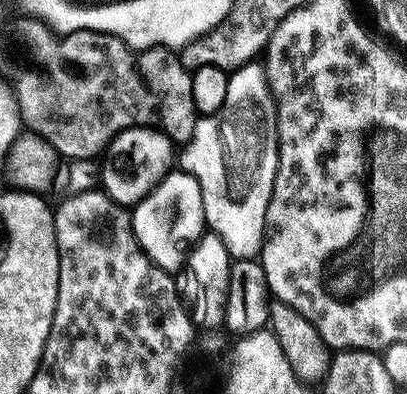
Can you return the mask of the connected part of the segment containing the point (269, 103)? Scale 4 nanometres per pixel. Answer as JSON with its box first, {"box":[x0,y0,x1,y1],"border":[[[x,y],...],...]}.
{"box":[178,60,276,260],"border":[[[253,60],[237,70],[231,71],[226,84],[226,98],[222,108],[213,114],[197,117],[194,130],[188,141],[183,143],[178,162],[195,178],[202,192],[202,208],[207,229],[226,244],[228,256],[233,260],[255,259],[264,242],[264,223],[270,204],[272,185],[276,179],[276,132],[274,119],[276,102],[268,88],[268,78],[259,61]]]}

